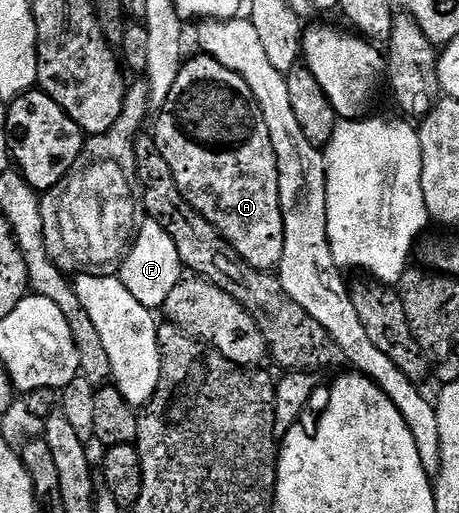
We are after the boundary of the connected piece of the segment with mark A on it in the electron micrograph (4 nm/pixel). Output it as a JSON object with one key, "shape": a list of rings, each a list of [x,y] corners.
{"shape":[[[197,54],[194,60],[186,59],[179,70],[179,78],[175,78],[175,86],[171,86],[171,94],[167,94],[167,102],[156,113],[157,125],[151,129],[153,140],[157,143],[159,154],[167,166],[171,166],[173,181],[179,186],[183,198],[191,207],[198,212],[207,222],[211,222],[217,228],[217,233],[247,261],[251,266],[255,266],[264,272],[273,272],[280,265],[283,258],[283,210],[279,202],[279,166],[277,165],[277,155],[275,146],[271,146],[271,134],[267,130],[267,122],[263,122],[263,110],[255,102],[255,94],[251,94],[251,86],[235,74],[235,70],[227,70],[219,62],[215,62],[210,56]]]}

